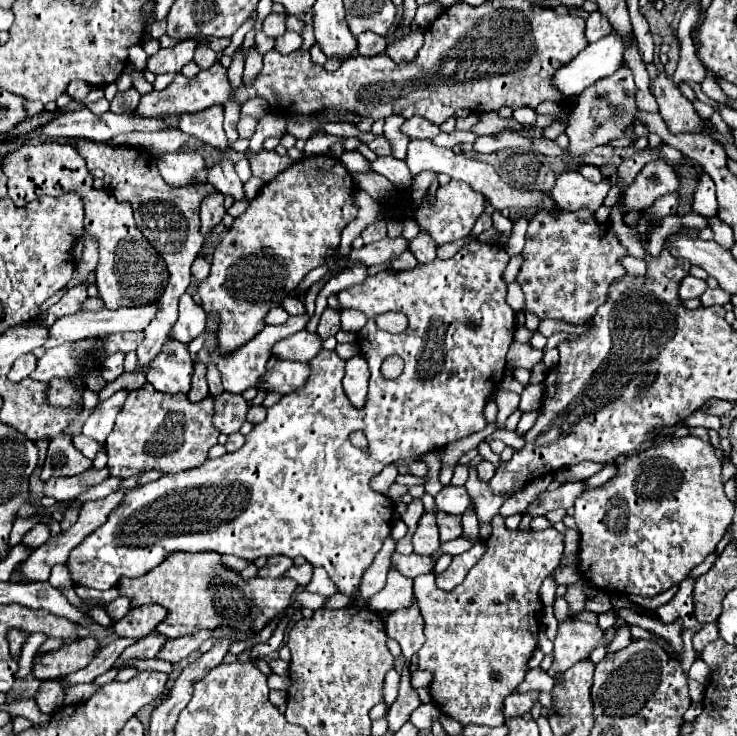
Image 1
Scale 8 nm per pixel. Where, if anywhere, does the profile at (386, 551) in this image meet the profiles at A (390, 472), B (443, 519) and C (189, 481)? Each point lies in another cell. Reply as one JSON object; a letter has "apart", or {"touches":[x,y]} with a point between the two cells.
{"A":"apart","B":"apart","C":{"touches":[372,561]}}

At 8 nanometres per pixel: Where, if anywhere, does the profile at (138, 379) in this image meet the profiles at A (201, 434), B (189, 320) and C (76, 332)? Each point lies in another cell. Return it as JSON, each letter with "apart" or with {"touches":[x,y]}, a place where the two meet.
{"A":{"touches":[138,389]},"B":"apart","C":"apart"}

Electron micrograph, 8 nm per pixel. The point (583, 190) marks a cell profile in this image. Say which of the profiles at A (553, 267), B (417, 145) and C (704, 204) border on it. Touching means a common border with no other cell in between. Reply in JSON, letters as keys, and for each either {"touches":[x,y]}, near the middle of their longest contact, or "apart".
{"A":{"touches":[577,209]},"B":{"touches":[553,201]},"C":"apart"}

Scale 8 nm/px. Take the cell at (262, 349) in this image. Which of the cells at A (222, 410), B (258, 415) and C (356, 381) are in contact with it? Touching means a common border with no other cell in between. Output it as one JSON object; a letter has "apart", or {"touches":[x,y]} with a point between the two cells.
{"A":{"touches":[232,392]},"B":"apart","C":"apart"}

